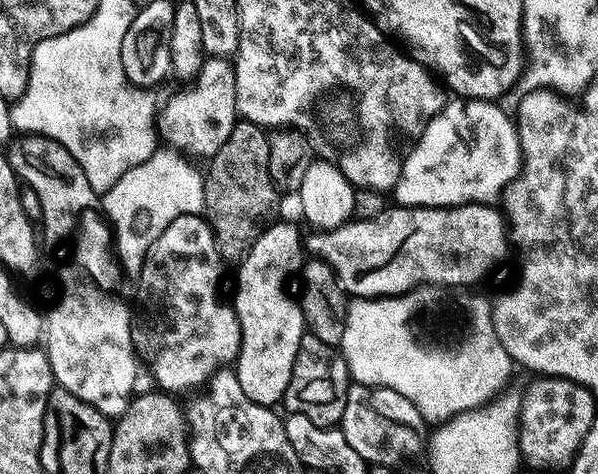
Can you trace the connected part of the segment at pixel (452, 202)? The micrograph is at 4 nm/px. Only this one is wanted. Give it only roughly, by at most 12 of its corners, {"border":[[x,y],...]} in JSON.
{"border":[[450,100],[402,162],[399,206],[494,204],[522,172],[513,117]]}

